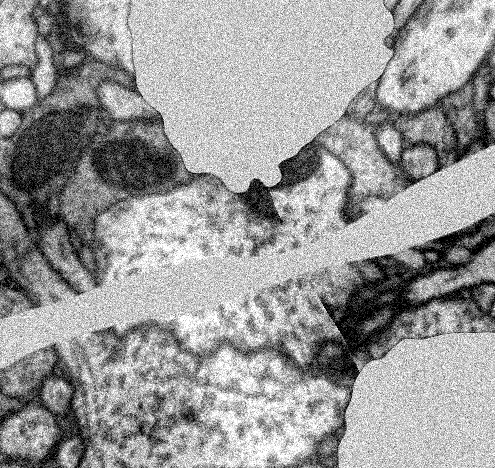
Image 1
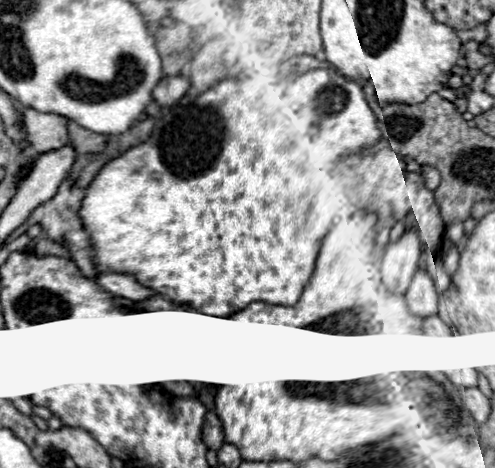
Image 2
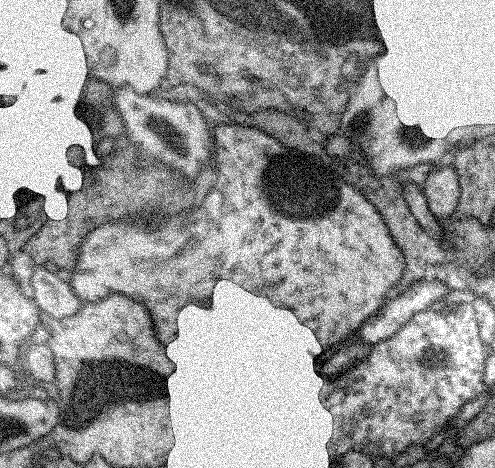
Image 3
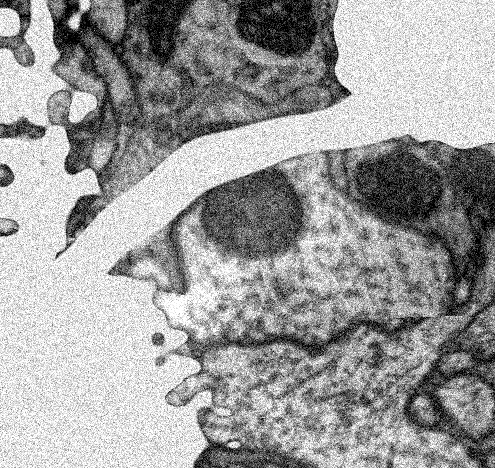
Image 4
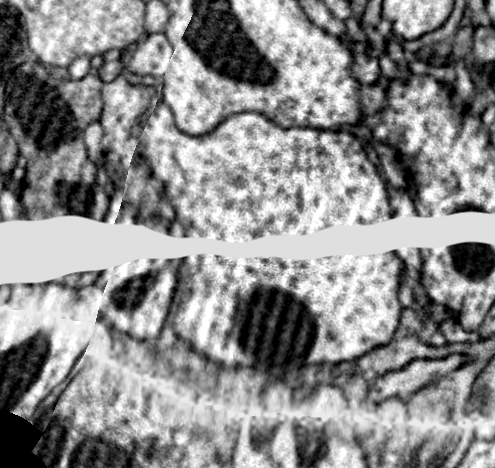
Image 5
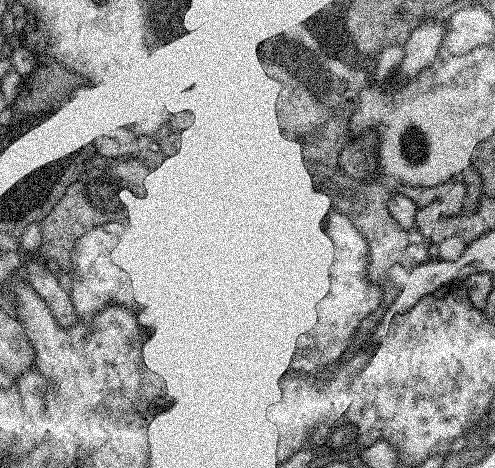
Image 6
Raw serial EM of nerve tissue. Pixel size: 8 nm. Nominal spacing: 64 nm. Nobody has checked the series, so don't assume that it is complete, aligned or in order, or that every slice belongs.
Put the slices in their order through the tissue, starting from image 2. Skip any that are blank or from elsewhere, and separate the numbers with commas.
2, 5, 3, 6, 1, 4

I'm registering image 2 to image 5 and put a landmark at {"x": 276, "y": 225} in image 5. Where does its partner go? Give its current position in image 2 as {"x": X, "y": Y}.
{"x": 231, "y": 212}

